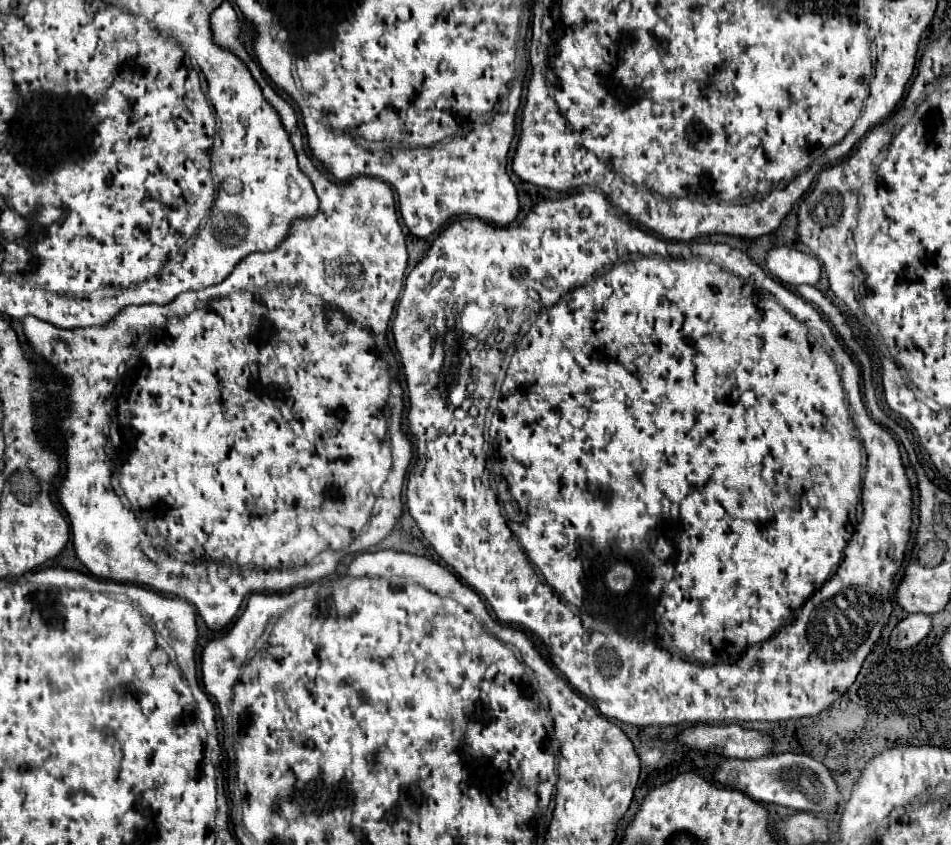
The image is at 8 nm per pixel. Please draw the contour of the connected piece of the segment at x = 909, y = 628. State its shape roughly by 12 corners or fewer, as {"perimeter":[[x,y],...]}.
{"perimeter":[[929,614],[901,620],[889,646],[911,648],[933,628]]}

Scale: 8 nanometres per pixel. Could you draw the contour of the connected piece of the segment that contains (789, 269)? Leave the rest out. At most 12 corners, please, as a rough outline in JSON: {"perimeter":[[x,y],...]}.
{"perimeter":[[787,246],[769,250],[767,268],[791,286],[815,286],[821,266]]}

